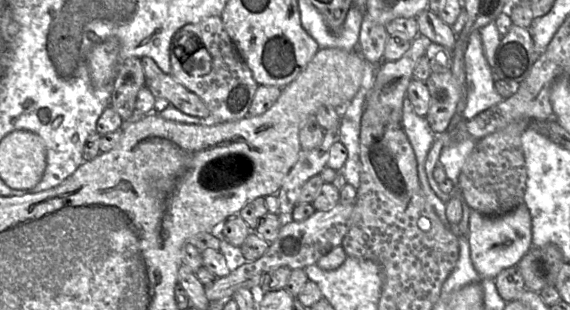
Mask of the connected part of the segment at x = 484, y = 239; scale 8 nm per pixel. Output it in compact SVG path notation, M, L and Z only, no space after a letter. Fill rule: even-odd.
M525 203L500 216L487 216L476 210L469 215L468 242L475 270L494 279L502 270L516 265L532 248L531 216Z

